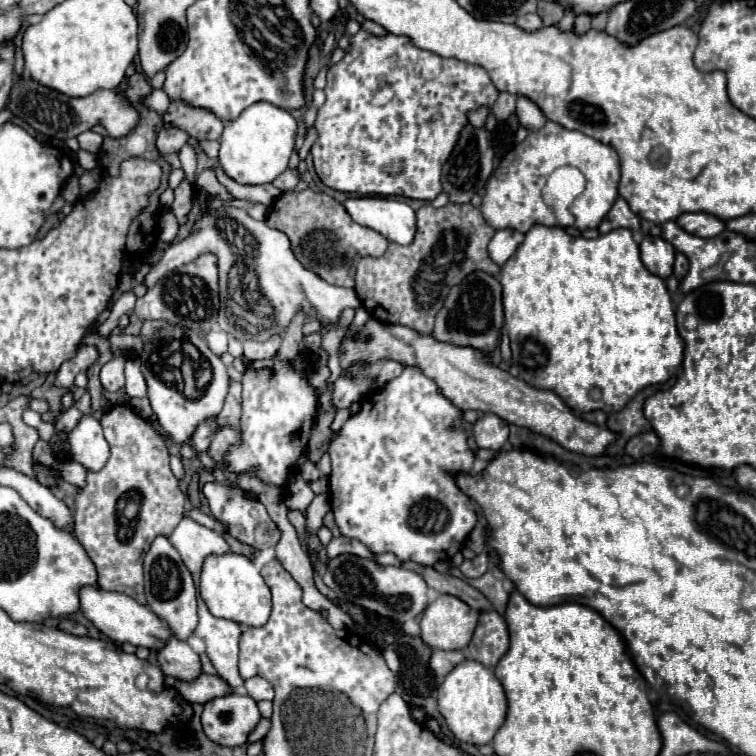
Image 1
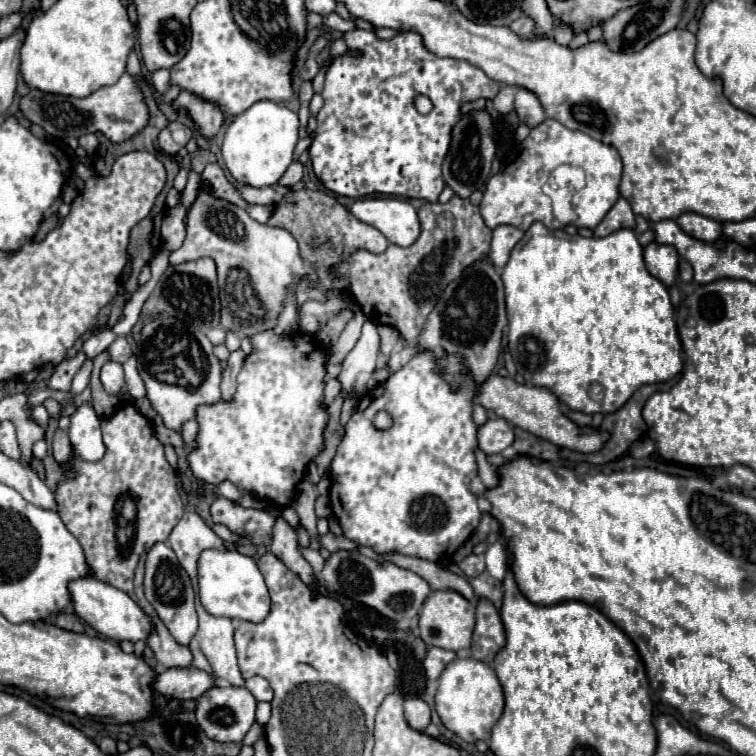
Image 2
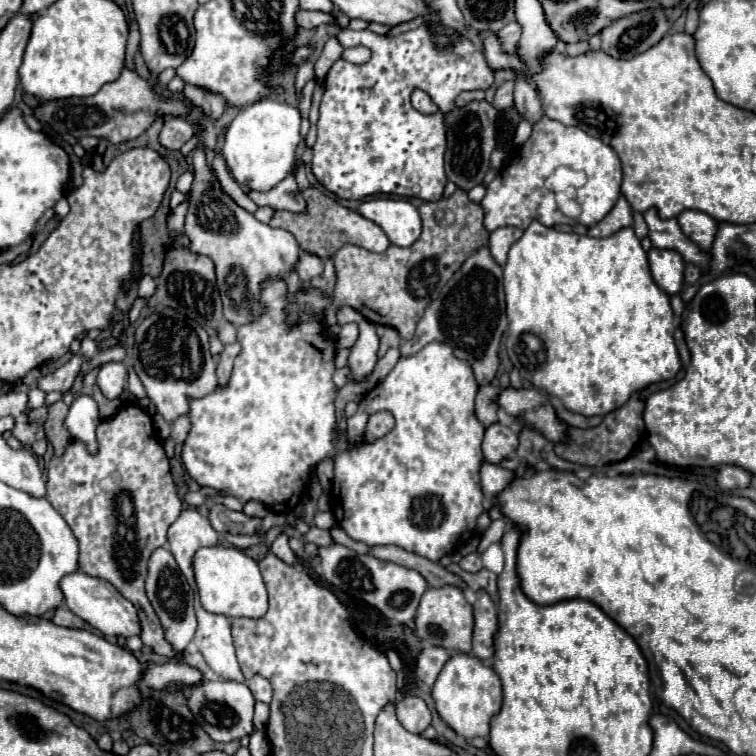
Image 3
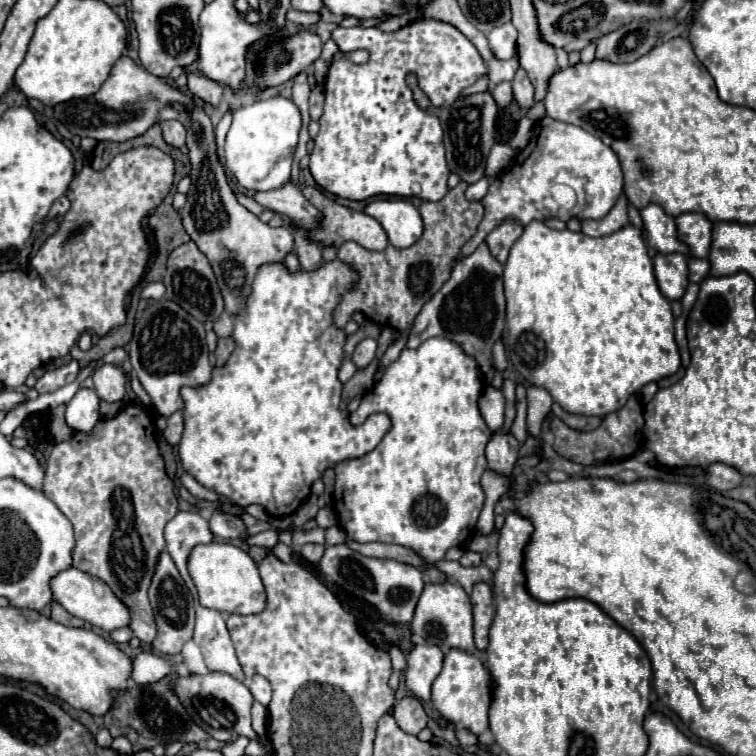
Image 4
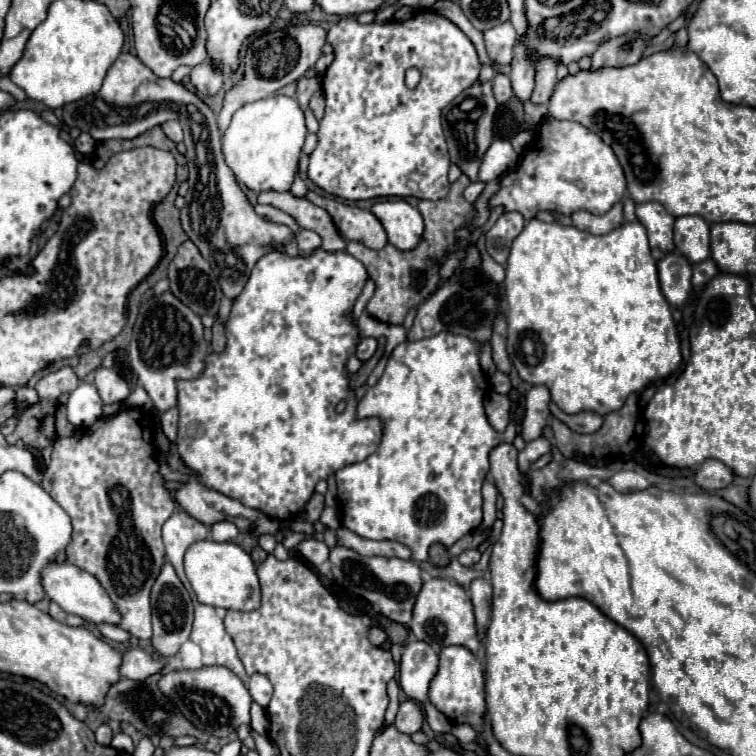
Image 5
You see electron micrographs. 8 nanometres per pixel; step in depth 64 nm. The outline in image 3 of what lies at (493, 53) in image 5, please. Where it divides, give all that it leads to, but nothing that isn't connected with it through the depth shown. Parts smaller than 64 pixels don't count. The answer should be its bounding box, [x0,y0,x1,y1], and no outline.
[496,22,520,54]

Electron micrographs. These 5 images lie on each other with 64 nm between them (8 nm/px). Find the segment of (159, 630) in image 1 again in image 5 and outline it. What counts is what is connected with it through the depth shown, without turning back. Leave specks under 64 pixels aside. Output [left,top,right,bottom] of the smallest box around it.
[40,562,120,624]

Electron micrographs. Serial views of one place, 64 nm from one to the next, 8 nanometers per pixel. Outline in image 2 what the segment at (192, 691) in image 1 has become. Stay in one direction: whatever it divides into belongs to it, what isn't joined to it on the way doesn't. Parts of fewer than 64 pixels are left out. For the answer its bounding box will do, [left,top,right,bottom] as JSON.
[152,666,214,700]

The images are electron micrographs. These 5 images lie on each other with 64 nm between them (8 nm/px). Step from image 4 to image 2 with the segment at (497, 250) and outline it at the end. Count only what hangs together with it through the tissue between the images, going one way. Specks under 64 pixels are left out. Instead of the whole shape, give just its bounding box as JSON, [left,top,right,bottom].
[488,226,524,268]

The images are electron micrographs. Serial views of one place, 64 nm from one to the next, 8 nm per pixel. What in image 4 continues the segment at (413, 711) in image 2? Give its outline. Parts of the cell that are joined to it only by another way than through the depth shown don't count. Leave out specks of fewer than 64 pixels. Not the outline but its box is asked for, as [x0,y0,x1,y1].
[394,696,428,734]

